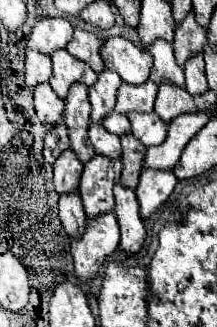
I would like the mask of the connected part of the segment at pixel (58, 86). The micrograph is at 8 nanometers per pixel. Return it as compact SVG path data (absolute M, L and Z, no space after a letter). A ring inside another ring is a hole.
M64 48L52 54L52 64L54 64L54 70L52 70L50 86L60 98L66 98L72 82L80 80L86 86L92 86L96 82L96 72L92 72L92 68L86 62L72 58L72 54L68 54L68 50Z

